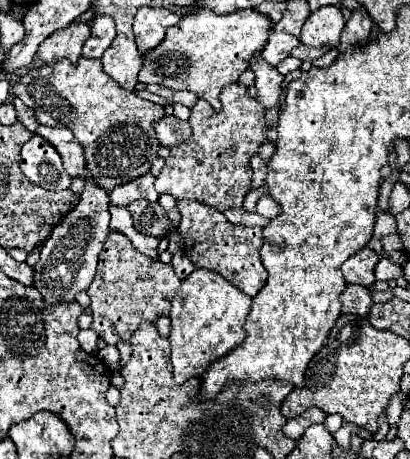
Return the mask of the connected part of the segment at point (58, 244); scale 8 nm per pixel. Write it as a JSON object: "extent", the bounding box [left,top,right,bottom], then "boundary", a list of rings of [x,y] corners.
{"extent":[33,181,109,307],"boundary":[[[89,181],[83,189],[79,205],[63,217],[61,223],[53,229],[51,237],[45,241],[41,249],[41,259],[37,261],[35,275],[33,275],[33,287],[41,293],[45,305],[53,307],[61,301],[75,301],[75,295],[85,291],[97,271],[97,259],[99,251],[105,243],[105,237],[109,235],[109,193]]]}

